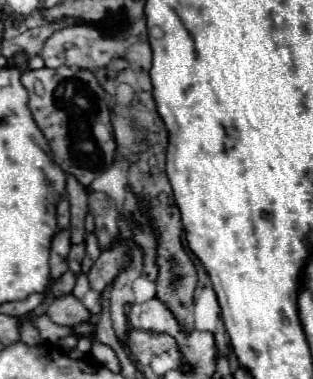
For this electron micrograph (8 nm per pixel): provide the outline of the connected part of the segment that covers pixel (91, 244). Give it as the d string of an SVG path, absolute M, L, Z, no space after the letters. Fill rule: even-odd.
M92 233L92 235L86 237L86 257L84 257L84 261L82 261L82 273L84 273L84 275L90 271L90 267L94 265L94 261L96 261L98 257L100 257L100 247L98 247L96 235Z

